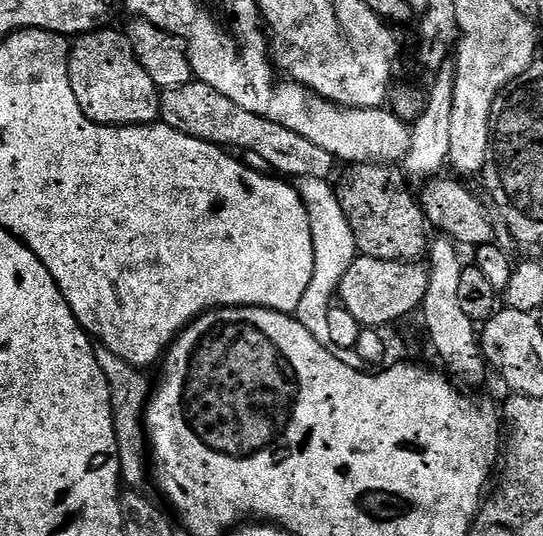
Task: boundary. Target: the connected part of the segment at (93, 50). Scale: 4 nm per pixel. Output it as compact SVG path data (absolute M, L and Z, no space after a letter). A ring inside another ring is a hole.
M97 29L81 35L71 44L68 56L70 79L76 90L82 113L95 123L107 123L113 127L139 127L142 123L155 123L162 115L162 91L140 64L127 34L121 31Z

